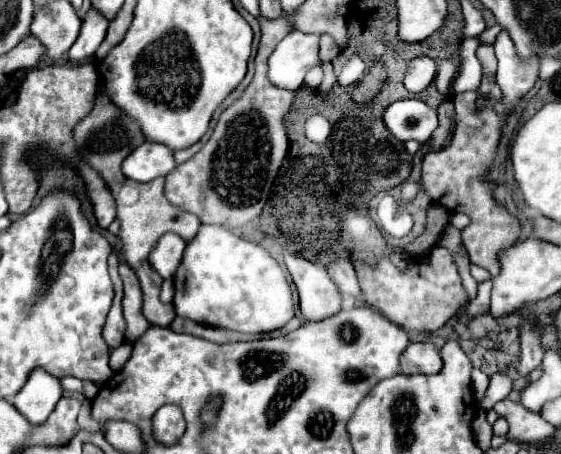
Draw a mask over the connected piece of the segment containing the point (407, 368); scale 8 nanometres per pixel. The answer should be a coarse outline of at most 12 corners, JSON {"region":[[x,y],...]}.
{"region":[[430,342],[410,344],[402,374],[438,374],[444,362]]}

